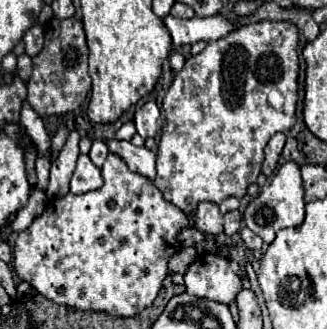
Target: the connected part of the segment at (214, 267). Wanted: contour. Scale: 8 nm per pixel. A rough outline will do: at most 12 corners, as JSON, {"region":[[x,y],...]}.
{"region":[[198,256],[184,274],[188,294],[230,304],[242,290],[230,262]]}

